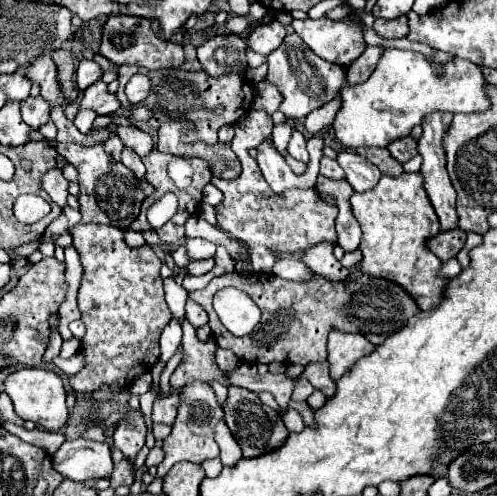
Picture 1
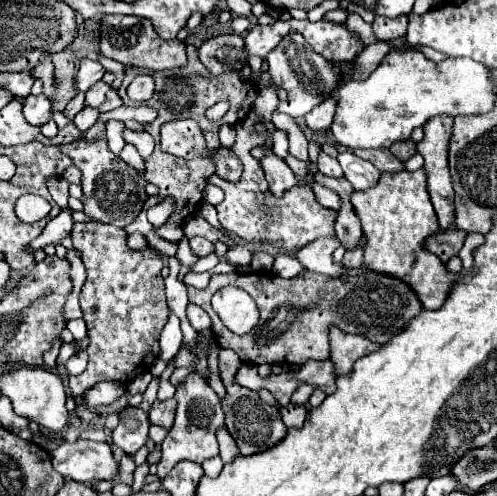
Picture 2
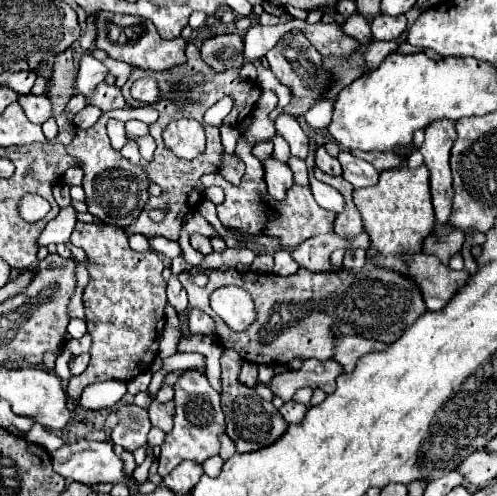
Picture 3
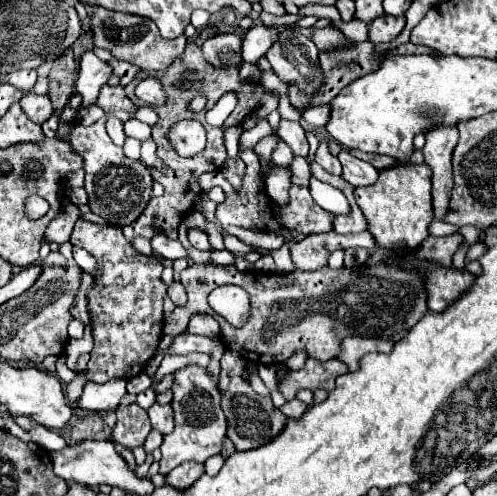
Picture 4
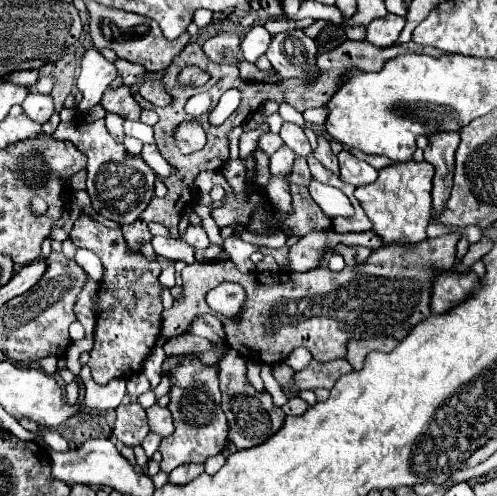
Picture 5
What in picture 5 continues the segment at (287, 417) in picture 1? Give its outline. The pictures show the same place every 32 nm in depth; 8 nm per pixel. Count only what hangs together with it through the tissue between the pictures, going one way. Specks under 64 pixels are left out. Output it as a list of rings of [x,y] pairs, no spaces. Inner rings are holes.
[[[290,398],[288,400],[288,404],[286,406],[282,406],[282,410],[286,412],[286,414],[294,414],[294,416],[300,416],[300,414],[304,414],[306,410],[308,410],[308,404],[302,400],[302,398]]]

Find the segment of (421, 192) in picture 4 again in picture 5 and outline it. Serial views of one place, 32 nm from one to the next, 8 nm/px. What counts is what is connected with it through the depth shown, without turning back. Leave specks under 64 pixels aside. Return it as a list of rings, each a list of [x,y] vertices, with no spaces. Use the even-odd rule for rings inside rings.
[[[408,160],[404,164],[390,164],[378,170],[378,178],[372,184],[358,186],[356,198],[372,220],[372,230],[384,244],[416,244],[426,238],[426,226],[432,218],[432,164],[426,160]]]

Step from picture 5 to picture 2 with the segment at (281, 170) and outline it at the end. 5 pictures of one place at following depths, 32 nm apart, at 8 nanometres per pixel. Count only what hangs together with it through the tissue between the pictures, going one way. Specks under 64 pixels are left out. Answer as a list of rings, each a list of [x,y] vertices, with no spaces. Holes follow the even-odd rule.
[[[276,130],[272,136],[272,150],[276,152],[276,156],[280,156],[282,160],[288,156],[288,138],[284,132]]]

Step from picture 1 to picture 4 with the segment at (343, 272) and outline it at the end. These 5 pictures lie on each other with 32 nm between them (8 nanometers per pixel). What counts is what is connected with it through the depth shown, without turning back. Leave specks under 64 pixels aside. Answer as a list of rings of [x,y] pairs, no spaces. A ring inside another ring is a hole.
[[[332,232],[326,234],[312,234],[304,238],[301,242],[292,246],[292,262],[296,266],[296,270],[318,270],[322,266],[326,266],[328,256],[338,250],[338,248],[376,248],[376,240],[372,240],[372,234],[360,232],[356,236],[342,236]]]

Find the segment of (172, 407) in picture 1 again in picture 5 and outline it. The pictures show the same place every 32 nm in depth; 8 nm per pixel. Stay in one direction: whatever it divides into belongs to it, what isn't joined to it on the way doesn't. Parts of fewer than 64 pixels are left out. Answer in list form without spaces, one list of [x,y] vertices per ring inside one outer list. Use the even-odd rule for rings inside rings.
[[[154,404],[152,408],[146,410],[146,414],[148,414],[150,432],[156,432],[162,438],[170,436],[170,432],[174,430],[174,426],[172,426],[172,416],[170,416],[168,408],[160,408],[158,404]]]

